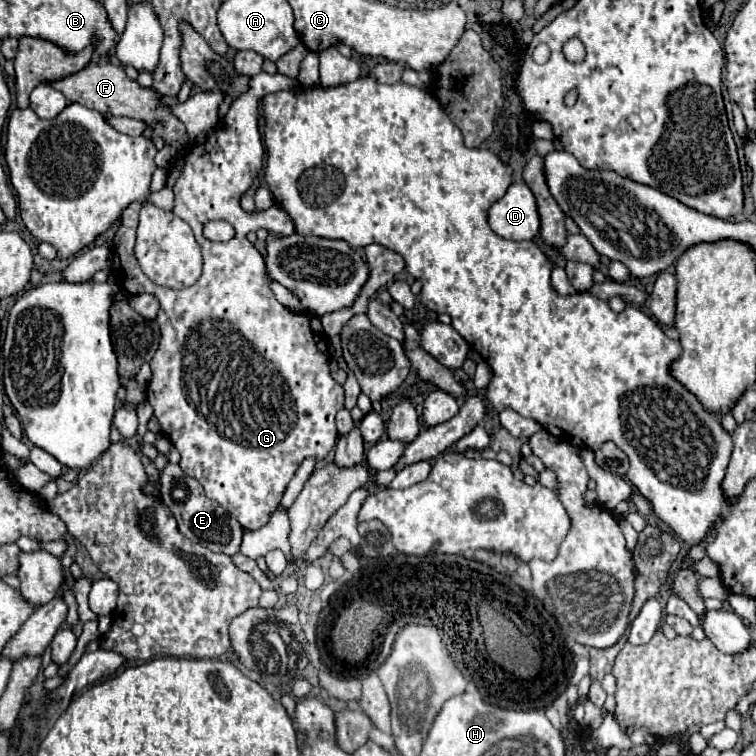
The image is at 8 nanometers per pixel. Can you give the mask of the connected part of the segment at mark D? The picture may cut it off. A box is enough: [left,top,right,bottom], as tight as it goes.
[488,182,540,240]

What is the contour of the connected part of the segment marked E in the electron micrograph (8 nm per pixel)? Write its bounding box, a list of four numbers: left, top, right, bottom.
[160,464,242,554]

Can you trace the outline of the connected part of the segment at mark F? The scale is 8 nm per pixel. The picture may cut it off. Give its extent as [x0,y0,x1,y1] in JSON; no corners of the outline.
[52,62,188,148]

